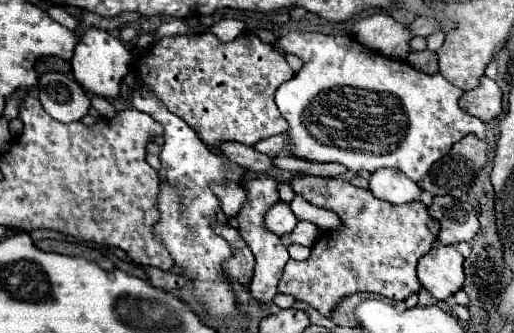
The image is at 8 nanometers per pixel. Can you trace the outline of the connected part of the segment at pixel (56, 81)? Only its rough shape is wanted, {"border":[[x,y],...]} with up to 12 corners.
{"border":[[71,73],[41,75],[37,95],[61,123],[91,107]]}

